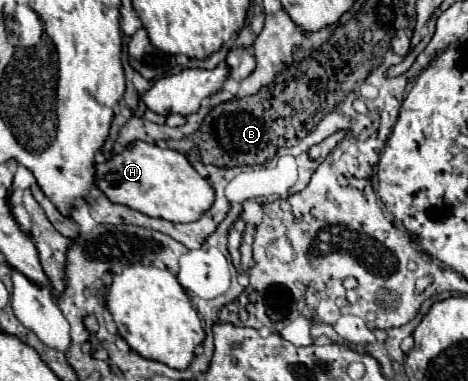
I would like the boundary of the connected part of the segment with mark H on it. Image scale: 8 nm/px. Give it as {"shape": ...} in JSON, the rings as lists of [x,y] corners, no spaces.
{"shape":[[[133,141],[121,153],[109,157],[95,167],[95,187],[111,201],[127,205],[149,217],[167,219],[173,223],[197,221],[215,199],[207,179],[199,177],[189,161],[173,149],[161,149],[145,141]]]}

